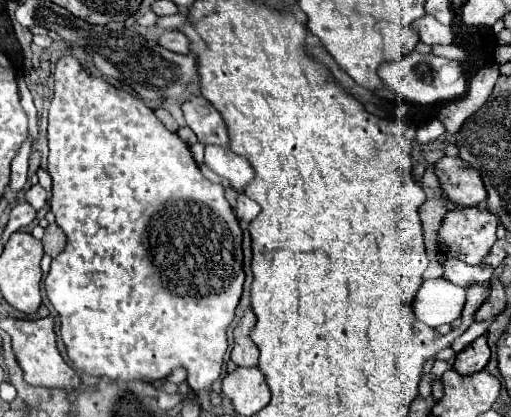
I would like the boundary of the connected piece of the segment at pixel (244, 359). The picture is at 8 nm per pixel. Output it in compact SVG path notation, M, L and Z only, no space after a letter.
M247 308L245 316L241 318L241 322L235 328L235 346L231 352L231 360L237 366L257 366L259 364L259 350L253 344L253 340L249 338L253 326L255 326L255 314L251 308Z

